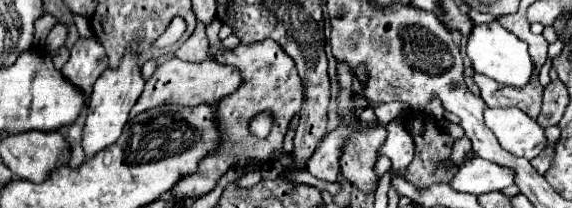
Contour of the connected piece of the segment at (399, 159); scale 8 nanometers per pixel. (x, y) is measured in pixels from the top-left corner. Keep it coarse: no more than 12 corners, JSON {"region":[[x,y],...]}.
{"region":[[401,121],[387,125],[379,149],[399,175],[413,159],[413,139]]}

